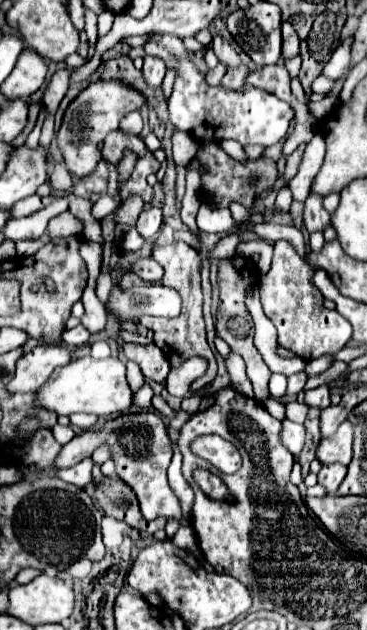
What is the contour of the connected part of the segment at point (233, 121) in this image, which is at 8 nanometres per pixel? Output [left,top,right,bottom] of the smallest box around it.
[143,33,293,145]

